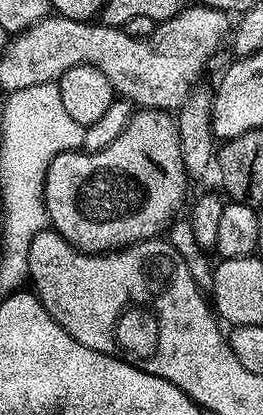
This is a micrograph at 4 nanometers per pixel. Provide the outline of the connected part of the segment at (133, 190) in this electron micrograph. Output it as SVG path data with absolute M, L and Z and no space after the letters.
M137 110L129 117L125 129L111 146L107 146L98 152L78 154L77 152L64 152L56 156L47 170L45 179L45 215L52 231L58 232L68 244L73 245L79 252L86 254L104 254L114 250L120 250L128 245L136 244L138 240L151 240L158 234L164 233L173 224L176 213L185 204L185 195L189 192L191 177L185 169L183 154L181 153L181 139L177 133L177 121L168 111Z

